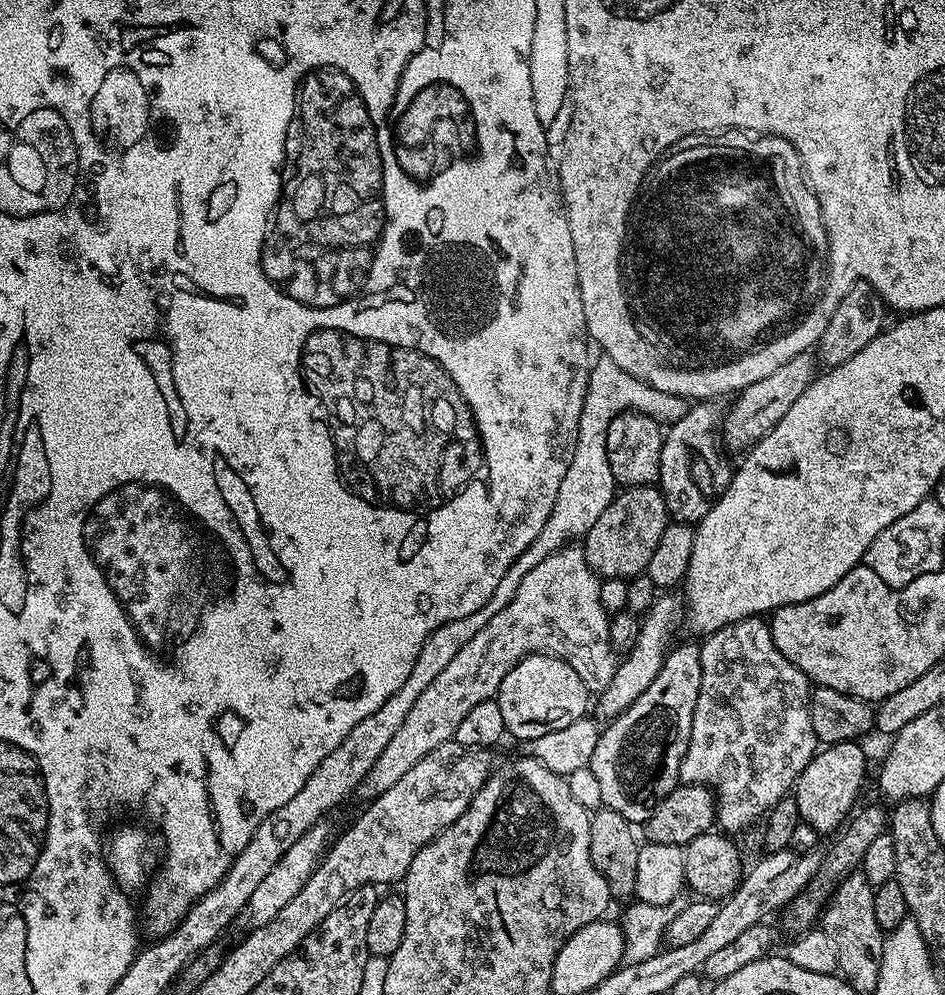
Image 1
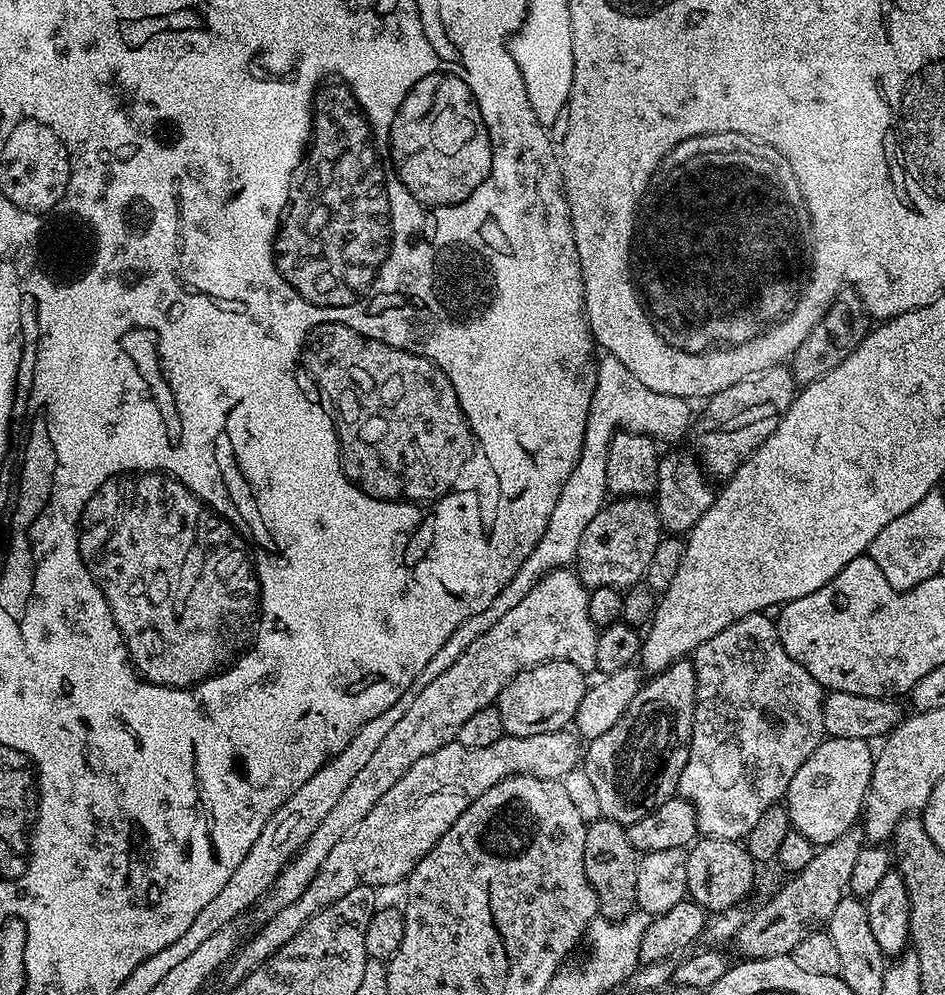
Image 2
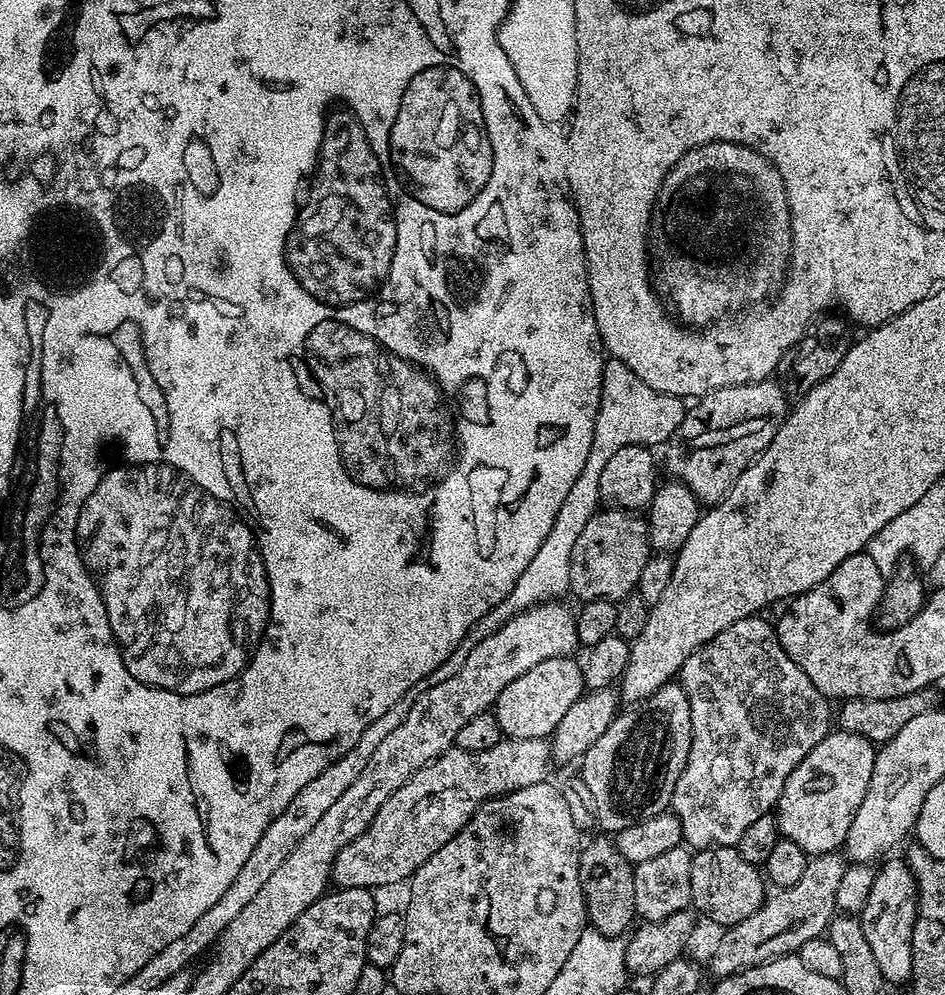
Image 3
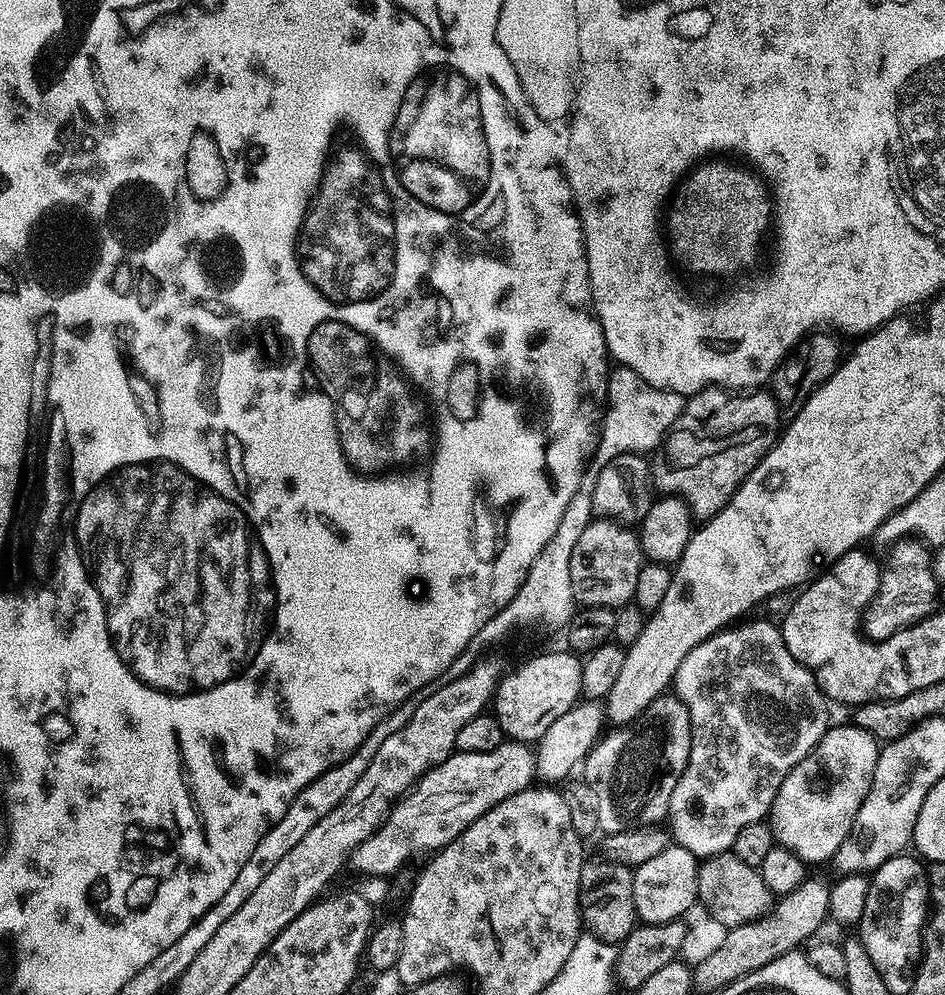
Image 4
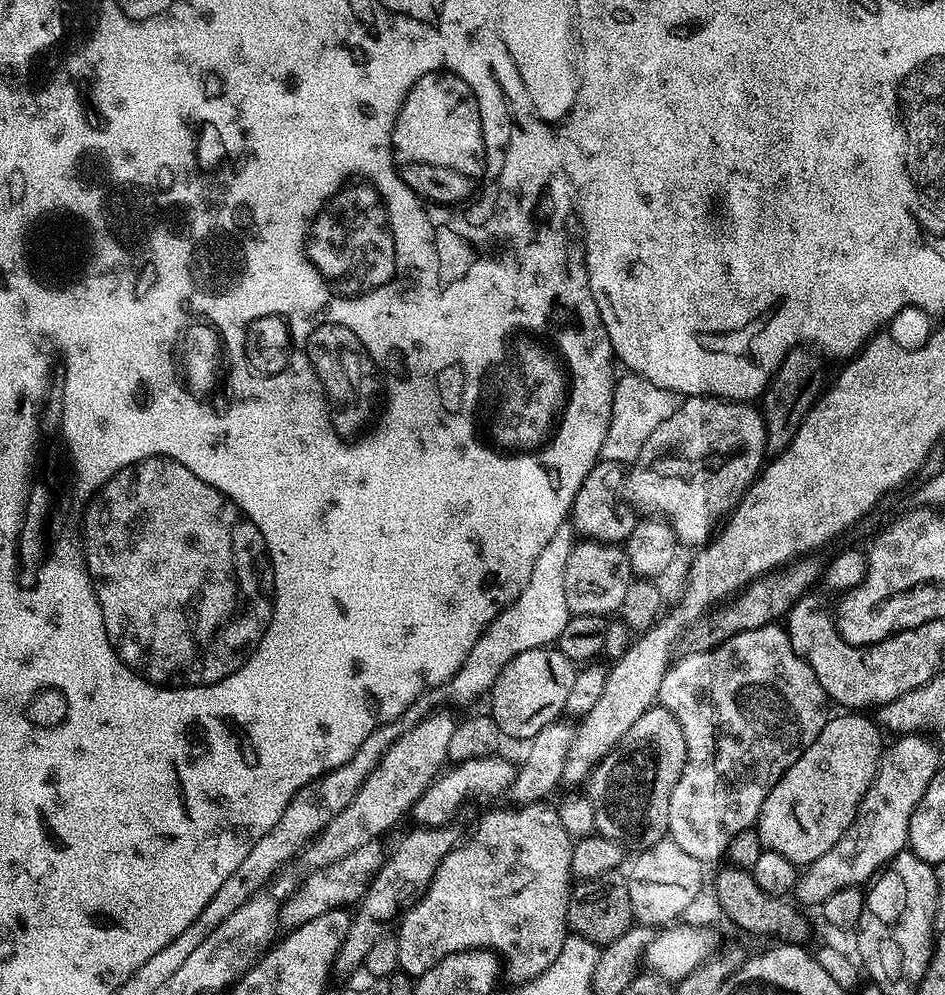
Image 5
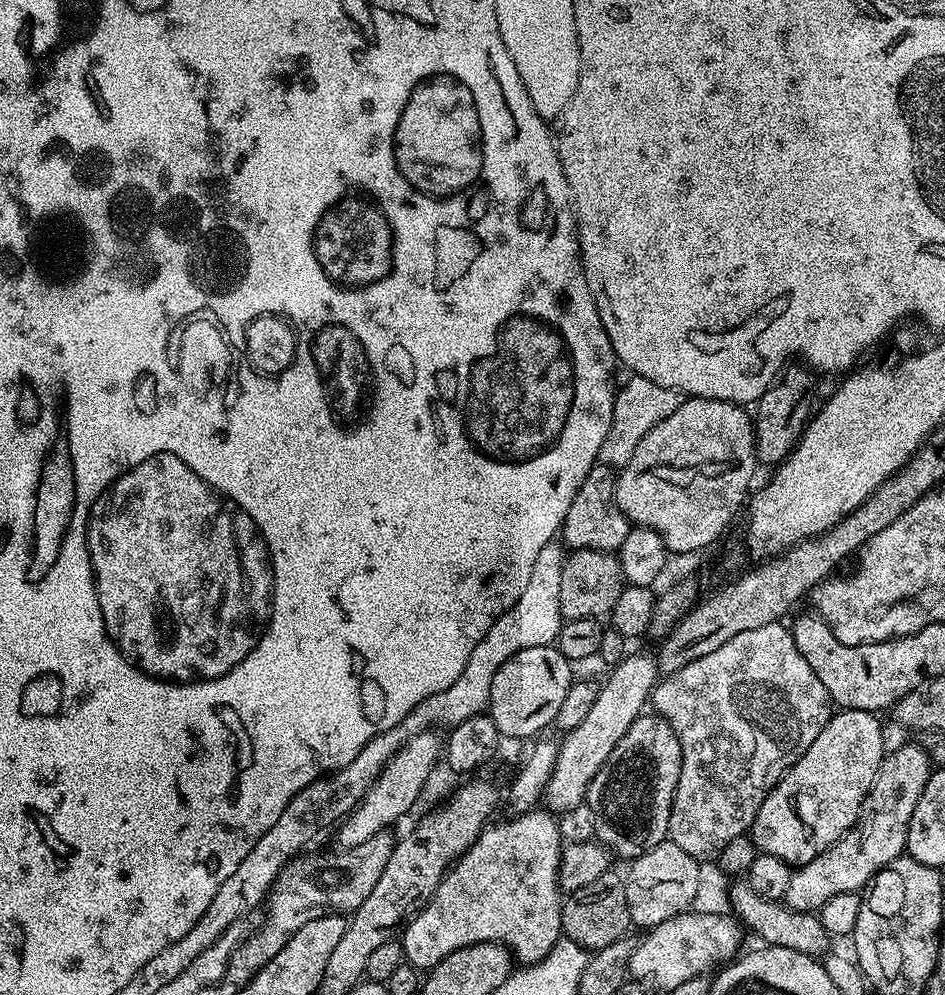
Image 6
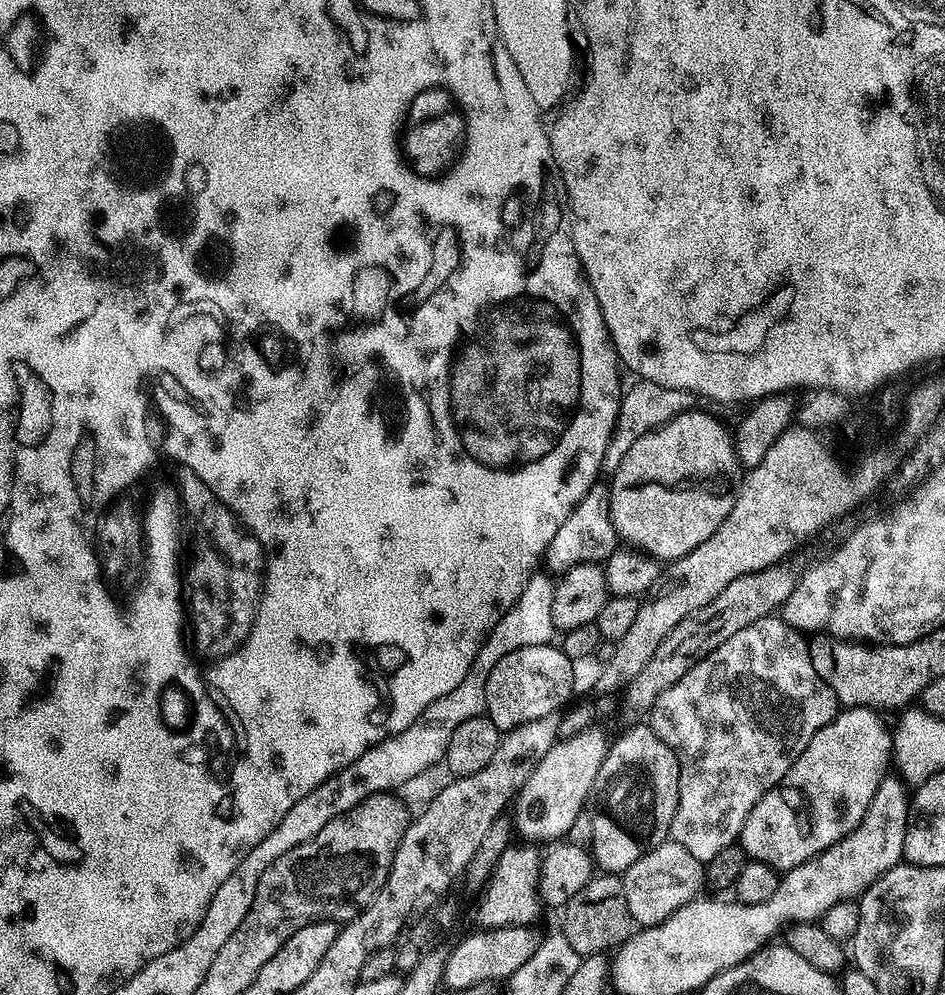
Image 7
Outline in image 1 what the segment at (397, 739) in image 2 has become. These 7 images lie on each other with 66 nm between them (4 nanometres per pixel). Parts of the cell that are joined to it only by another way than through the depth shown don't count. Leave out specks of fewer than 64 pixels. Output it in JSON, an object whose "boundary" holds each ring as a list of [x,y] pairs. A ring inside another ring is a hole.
{"boundary":[[[580,546],[562,547],[534,566],[534,570],[522,578],[514,598],[510,598],[510,602],[506,602],[506,606],[502,606],[502,610],[498,610],[498,614],[494,614],[494,618],[490,618],[490,622],[486,622],[486,626],[482,626],[482,630],[478,630],[478,634],[474,634],[458,654],[454,654],[442,674],[422,690],[418,702],[410,706],[406,722],[398,726],[386,750],[378,754],[378,762],[370,766],[368,777],[358,789],[359,795],[375,798],[390,790],[390,786],[394,786],[394,782],[414,766],[414,762],[453,739],[470,709],[478,706],[478,702],[493,699],[502,678],[506,678],[518,662],[536,652],[557,656],[574,666],[589,693],[598,694],[610,686],[610,678],[614,678],[618,667],[618,653],[610,642],[610,614],[602,606],[602,598],[598,598],[600,582],[601,577],[592,571]]]}

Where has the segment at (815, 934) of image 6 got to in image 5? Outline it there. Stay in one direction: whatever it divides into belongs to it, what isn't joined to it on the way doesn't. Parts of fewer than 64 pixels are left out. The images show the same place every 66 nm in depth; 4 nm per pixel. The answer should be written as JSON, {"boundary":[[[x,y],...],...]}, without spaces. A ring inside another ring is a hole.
{"boundary":[[[724,866],[724,869],[717,874],[716,877],[711,877],[710,888],[712,884],[712,892],[716,895],[716,904],[724,911],[724,916],[732,924],[737,924],[744,932],[753,932],[756,936],[781,936],[779,939],[784,942],[804,942],[808,936],[808,924],[802,920],[787,903],[787,899],[771,896],[763,892],[759,886],[754,882],[751,871],[734,868],[731,866]]]}

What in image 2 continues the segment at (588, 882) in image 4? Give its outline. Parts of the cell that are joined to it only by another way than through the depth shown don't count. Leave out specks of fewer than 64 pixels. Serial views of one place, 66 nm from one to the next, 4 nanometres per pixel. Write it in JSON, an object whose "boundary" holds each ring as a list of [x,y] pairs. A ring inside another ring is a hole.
{"boundary":[[[593,820],[586,830],[584,851],[586,878],[594,886],[598,898],[599,915],[605,920],[621,920],[626,914],[637,911],[636,891],[638,890],[638,853],[630,842],[625,825],[605,820]]]}

